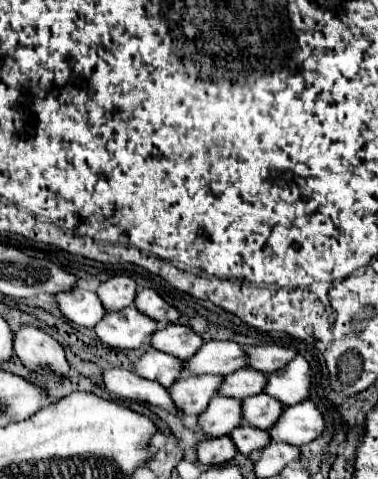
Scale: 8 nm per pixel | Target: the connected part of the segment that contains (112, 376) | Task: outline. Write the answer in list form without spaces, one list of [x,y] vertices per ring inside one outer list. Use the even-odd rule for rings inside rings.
[[[106,367],[102,369],[102,383],[106,391],[110,391],[114,397],[142,401],[150,405],[162,405],[170,413],[176,411],[168,395],[168,389],[162,389],[162,385],[158,383],[148,383],[144,379],[138,379],[138,375],[134,375],[132,371],[124,371],[118,367]]]

